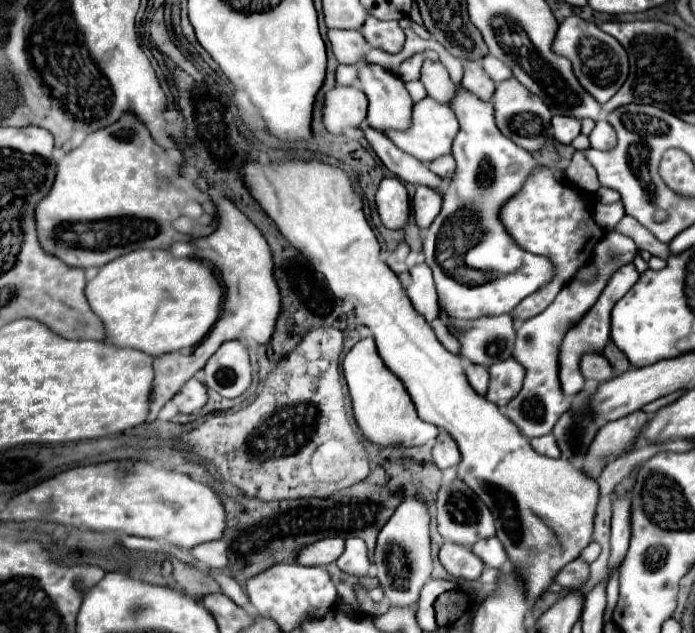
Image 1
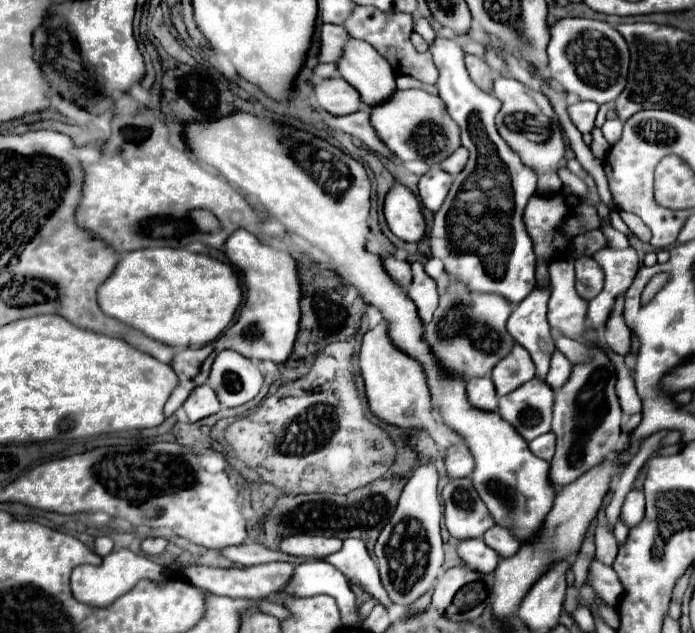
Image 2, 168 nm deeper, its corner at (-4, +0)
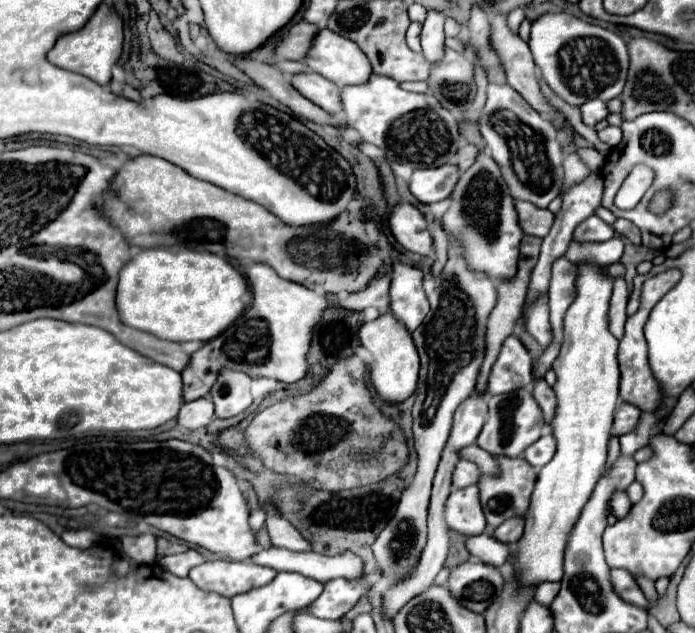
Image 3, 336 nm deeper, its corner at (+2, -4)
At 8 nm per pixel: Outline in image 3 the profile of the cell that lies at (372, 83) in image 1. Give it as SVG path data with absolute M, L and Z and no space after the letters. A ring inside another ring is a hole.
M318 28L318 36L306 54L304 64L332 80L336 86L364 84L372 72L368 58L358 44L330 32L328 28Z

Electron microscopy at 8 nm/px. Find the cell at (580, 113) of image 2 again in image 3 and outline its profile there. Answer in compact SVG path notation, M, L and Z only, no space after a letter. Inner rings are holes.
M590 100L590 102L582 104L580 112L582 112L584 124L588 124L588 126L594 126L596 122L604 120L610 114L606 108L606 102L602 102L602 100Z

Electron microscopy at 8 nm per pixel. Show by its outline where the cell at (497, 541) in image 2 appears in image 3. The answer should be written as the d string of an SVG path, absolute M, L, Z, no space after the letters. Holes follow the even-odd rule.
M510 518L502 526L498 526L492 534L496 540L502 540L502 542L514 546L518 542L518 538L522 536L522 532L524 532L524 518Z

